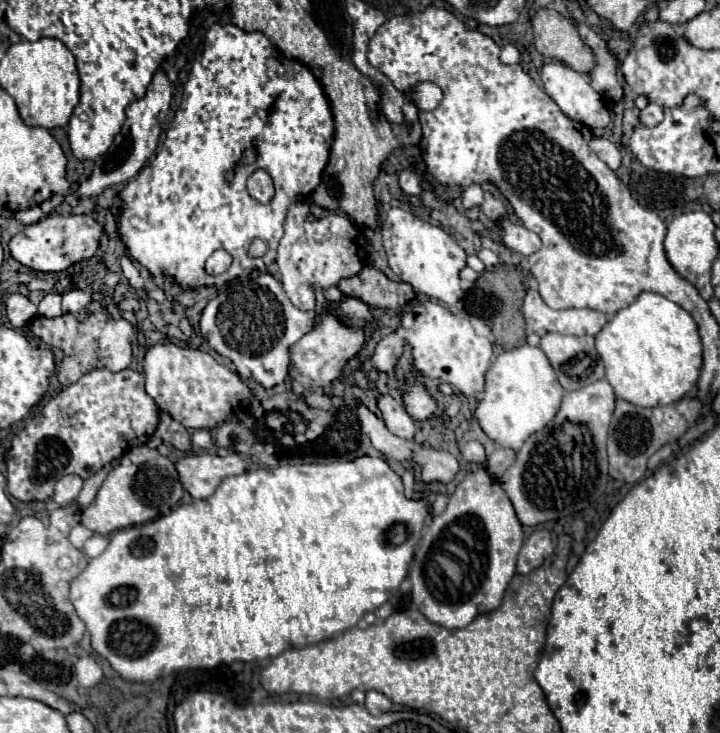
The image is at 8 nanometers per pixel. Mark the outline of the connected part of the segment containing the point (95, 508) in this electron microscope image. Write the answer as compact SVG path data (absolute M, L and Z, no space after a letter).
M148 445L132 447L122 455L120 465L108 473L96 499L86 509L82 509L82 525L92 529L96 535L110 535L118 529L142 525L168 515L178 505L182 495L184 489L178 481L176 467L168 457L152 451Z

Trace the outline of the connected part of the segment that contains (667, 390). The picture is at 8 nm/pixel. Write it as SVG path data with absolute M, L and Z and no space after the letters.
M644 291L636 297L634 303L620 309L596 335L596 351L606 367L606 379L614 387L616 397L638 407L660 407L674 403L688 395L700 377L702 343L698 337L698 327L680 305L658 293Z

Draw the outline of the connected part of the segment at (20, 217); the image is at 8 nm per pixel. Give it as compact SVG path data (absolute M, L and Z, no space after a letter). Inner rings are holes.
M30 207L28 211L18 211L18 213L14 213L14 217L16 217L16 221L20 221L22 225L32 225L32 223L36 223L36 221L42 217L42 211L40 211L40 207Z

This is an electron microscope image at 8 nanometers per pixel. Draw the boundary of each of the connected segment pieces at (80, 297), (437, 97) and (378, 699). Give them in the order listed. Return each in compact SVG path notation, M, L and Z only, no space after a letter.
M72 289L72 291L66 291L64 293L64 299L62 299L62 311L64 313L78 313L80 309L84 309L88 305L92 297L86 295L84 291L80 289Z
M422 81L418 85L414 85L408 93L406 93L418 109L422 111L432 111L440 105L442 101L442 89L436 85L436 83L430 83L430 81Z
M368 691L366 696L366 709L372 713L372 715L382 715L386 711L392 709L392 701L380 693L380 691Z

